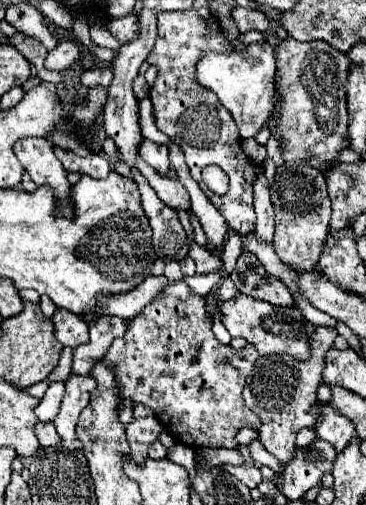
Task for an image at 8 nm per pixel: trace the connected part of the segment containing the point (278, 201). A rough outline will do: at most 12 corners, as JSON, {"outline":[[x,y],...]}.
{"outline":[[282,164],[270,186],[272,244],[314,268],[330,224],[326,176]]}

